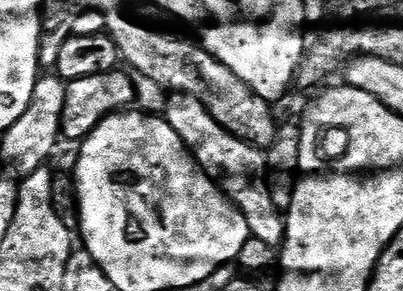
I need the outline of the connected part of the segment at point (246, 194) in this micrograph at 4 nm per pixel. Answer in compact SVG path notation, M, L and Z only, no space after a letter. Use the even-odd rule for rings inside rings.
M171 93L162 115L170 126L174 126L174 134L182 138L182 142L204 173L240 209L240 213L246 218L249 237L258 242L266 242L266 246L279 249L284 242L286 220L282 215L282 209L274 206L272 201L270 173L265 153L234 138L234 134L218 126L218 122L210 118L206 106L202 106L202 102L198 102L198 98L190 94Z

